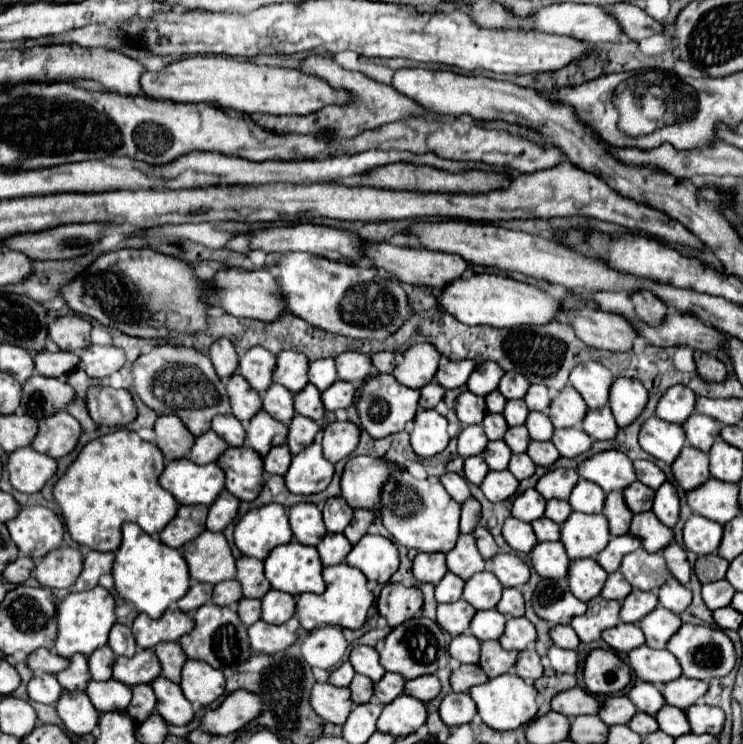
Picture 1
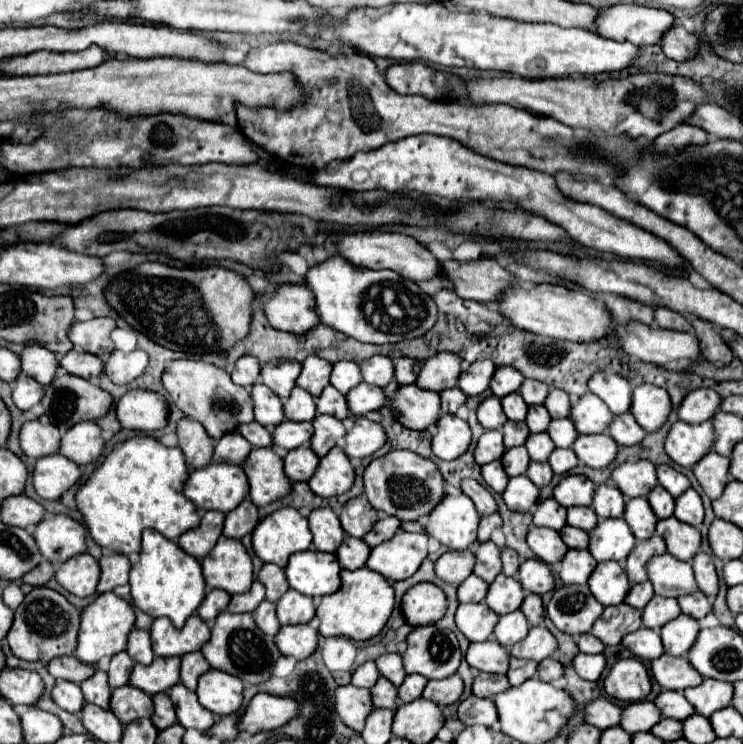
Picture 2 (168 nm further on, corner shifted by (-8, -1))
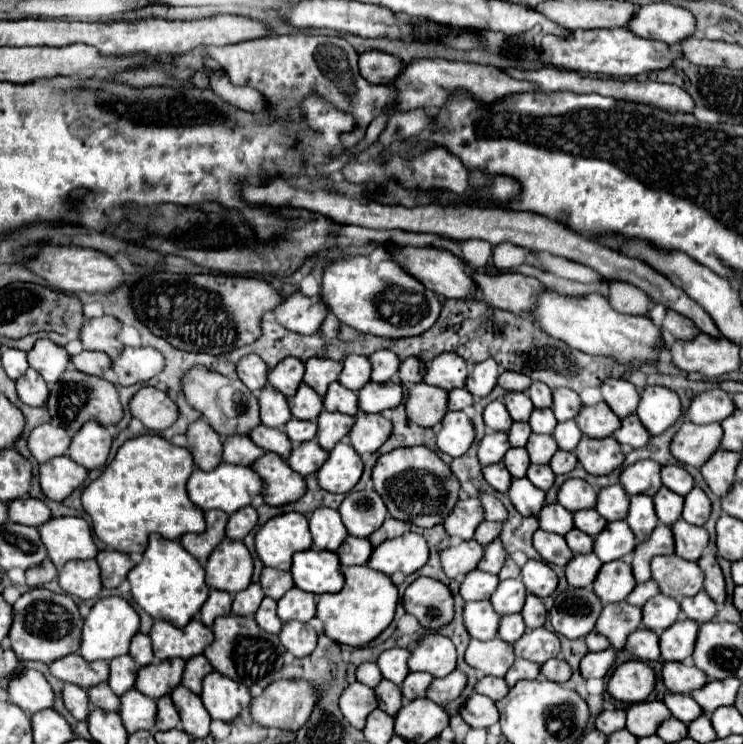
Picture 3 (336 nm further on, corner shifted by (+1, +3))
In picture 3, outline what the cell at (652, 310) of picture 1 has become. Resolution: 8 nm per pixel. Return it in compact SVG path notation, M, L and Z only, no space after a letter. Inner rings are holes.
M666 310L666 318L662 320L660 328L680 340L690 340L694 334L698 334L698 328L694 326L694 322L690 322L686 316L674 310Z

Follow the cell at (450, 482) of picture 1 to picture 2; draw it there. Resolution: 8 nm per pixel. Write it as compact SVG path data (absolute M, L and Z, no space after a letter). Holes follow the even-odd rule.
M463 480L463 482L461 482L461 488L463 488L463 492L473 500L473 504L477 506L477 512L479 512L481 516L499 512L499 506L497 506L495 498L493 498L491 492L489 492L485 486L481 486L479 482L475 482L475 480Z

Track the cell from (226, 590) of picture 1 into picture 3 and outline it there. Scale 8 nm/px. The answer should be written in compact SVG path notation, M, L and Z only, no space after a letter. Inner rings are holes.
M250 584L246 590L234 594L232 612L238 616L254 616L254 610L258 610L258 602L262 602L264 594L260 584Z

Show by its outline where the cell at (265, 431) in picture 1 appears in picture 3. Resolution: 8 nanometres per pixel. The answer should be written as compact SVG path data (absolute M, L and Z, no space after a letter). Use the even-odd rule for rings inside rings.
M290 418L282 430L286 432L286 436L290 438L292 444L314 440L316 420L296 420L296 418Z

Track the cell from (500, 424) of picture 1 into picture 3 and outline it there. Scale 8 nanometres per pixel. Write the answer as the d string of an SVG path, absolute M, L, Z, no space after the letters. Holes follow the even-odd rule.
M514 422L510 428L508 428L508 442L510 446L526 446L528 442L528 436L532 434L528 422Z

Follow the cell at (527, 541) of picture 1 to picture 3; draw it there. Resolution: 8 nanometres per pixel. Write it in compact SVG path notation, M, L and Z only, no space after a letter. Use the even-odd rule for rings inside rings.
M536 530L532 544L534 544L534 550L536 550L536 552L542 556L542 560L548 562L548 564L566 566L566 562L572 558L572 552L568 550L566 540L564 540L564 536L560 536L560 534Z

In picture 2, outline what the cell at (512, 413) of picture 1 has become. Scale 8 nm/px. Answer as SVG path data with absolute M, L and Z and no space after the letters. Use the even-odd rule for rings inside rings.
M529 406L529 414L527 414L525 422L531 432L547 432L551 416L547 414L545 406Z

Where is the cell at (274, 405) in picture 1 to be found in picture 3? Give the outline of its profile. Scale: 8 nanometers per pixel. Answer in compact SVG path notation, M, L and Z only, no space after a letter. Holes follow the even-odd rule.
M300 384L296 394L288 398L288 406L292 416L298 420L316 420L322 412L322 398L314 394L314 390L310 390L306 384Z

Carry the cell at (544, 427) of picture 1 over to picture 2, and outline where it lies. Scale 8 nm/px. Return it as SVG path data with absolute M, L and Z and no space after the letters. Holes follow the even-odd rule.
M569 418L553 420L549 424L547 432L549 432L549 436L551 436L551 440L555 442L557 448L571 448L573 442L575 442L575 438L579 436L577 430L575 430L575 426L573 426L573 422Z

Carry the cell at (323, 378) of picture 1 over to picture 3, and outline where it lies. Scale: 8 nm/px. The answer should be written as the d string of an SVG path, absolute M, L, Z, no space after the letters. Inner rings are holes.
M348 356L342 362L342 372L338 376L338 382L344 388L350 390L360 390L366 382L370 380L370 362L366 362L366 358L362 356Z

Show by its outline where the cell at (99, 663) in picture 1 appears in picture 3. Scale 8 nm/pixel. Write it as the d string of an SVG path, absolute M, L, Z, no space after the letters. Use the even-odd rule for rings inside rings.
M118 656L110 660L110 678L108 684L114 694L124 694L128 688L134 686L134 674L138 670L138 664L130 656Z

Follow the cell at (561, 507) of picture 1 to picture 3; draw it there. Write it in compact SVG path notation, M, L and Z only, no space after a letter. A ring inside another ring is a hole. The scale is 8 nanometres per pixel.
M594 508L588 510L578 510L572 514L574 518L574 526L586 534L590 534L594 538L594 534L598 534L598 530L602 530L602 526L606 526L606 518L602 518Z

